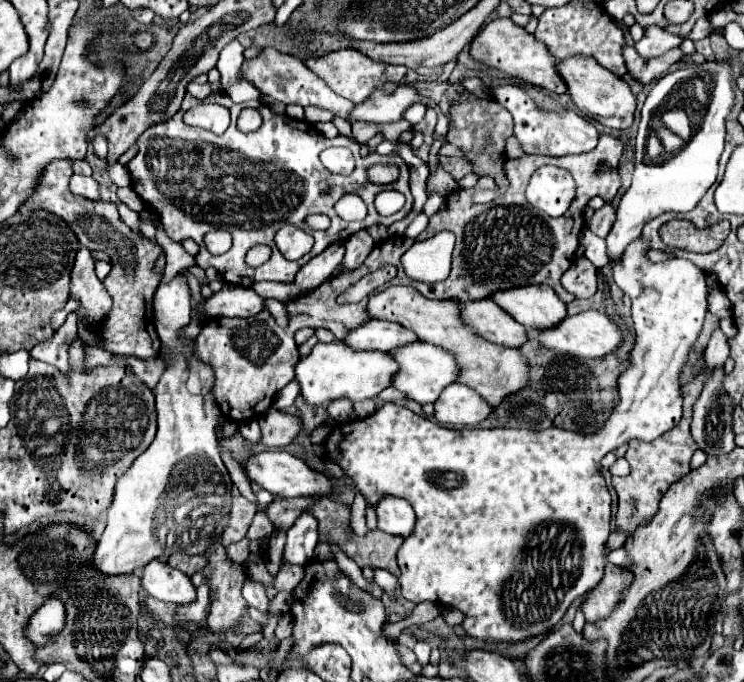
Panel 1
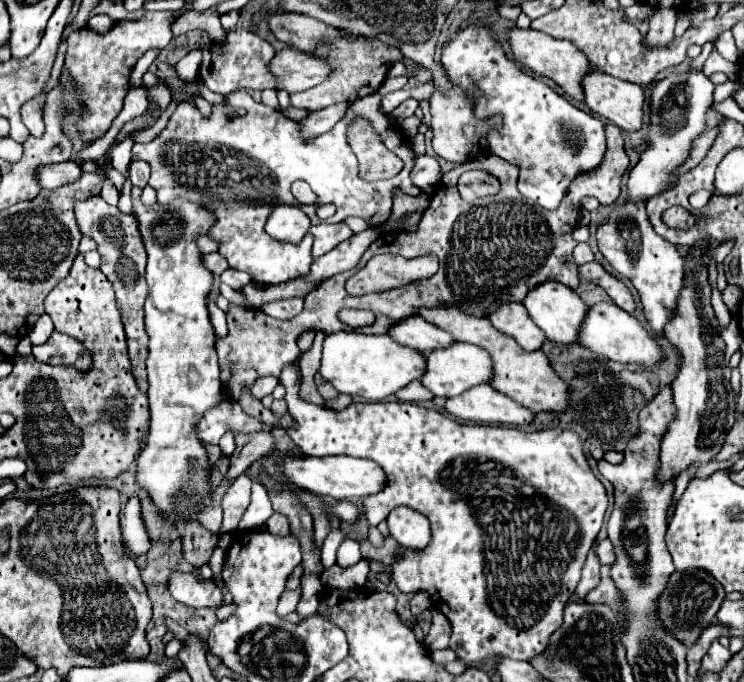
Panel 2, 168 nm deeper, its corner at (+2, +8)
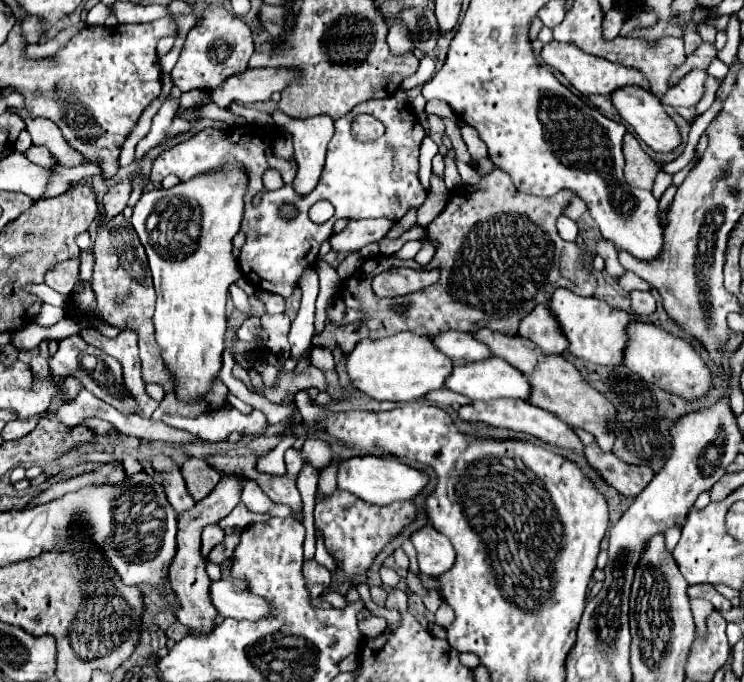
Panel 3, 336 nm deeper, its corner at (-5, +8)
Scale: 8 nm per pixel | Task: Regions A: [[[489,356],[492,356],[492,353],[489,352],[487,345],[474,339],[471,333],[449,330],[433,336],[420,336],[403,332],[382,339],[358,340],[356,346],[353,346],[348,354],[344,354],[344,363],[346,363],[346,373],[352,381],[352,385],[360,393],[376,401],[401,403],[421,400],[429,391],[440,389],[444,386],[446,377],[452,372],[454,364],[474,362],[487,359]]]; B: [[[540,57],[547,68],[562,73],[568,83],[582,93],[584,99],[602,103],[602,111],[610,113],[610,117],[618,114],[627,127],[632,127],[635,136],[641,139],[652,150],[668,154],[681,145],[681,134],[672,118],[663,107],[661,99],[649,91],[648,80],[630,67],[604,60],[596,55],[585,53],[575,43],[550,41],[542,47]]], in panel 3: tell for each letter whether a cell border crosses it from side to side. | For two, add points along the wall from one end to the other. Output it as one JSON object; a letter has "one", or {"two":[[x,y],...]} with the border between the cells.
{"A":{"two":[[431,336],[432,344],[445,354],[453,364]]},"B":{"two":[[648,90],[638,84],[625,84],[616,88],[609,95],[609,99],[617,113]]}}

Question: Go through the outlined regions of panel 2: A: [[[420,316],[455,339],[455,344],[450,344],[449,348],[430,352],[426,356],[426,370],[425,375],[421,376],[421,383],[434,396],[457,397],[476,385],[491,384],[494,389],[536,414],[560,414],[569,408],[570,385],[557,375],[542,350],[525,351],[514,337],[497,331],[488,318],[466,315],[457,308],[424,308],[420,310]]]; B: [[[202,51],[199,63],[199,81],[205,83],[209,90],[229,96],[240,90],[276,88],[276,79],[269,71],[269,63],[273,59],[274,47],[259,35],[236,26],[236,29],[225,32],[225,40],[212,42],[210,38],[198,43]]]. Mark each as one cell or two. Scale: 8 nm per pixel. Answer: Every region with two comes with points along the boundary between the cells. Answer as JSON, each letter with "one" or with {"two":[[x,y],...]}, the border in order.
{"A":{"two":[[455,342],[464,341],[476,344],[488,353],[493,368],[490,383]]},"B":"one"}

